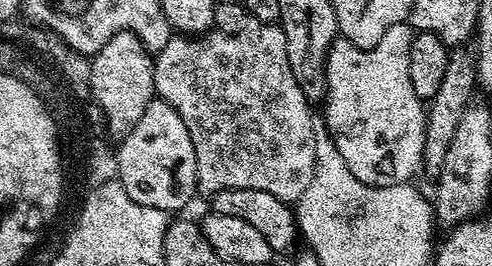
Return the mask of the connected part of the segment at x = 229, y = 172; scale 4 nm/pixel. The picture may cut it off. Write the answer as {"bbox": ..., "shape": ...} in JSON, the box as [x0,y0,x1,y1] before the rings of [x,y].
{"bbox":[153,21,316,204],"shape":[[[250,21],[235,35],[211,29],[201,37],[171,37],[153,60],[155,96],[176,109],[180,121],[188,125],[196,149],[198,191],[212,197],[220,189],[264,189],[280,201],[297,204],[316,169],[316,124],[310,116],[311,100],[292,77],[281,26],[274,21]]]}

